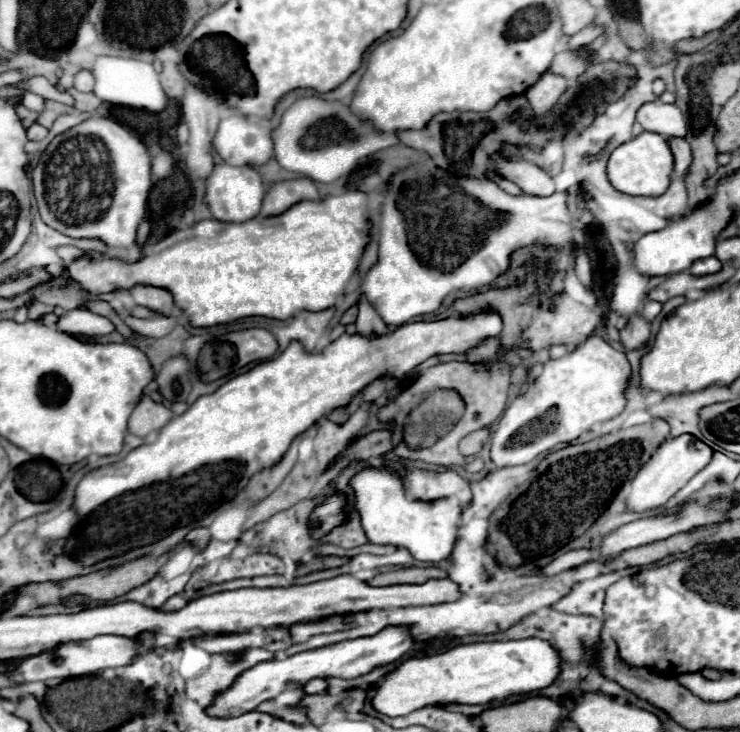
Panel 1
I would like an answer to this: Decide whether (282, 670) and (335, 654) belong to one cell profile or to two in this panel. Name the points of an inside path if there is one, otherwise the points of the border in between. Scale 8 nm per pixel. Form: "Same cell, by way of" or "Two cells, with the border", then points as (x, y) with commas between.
Same cell, by way of (302, 668)

